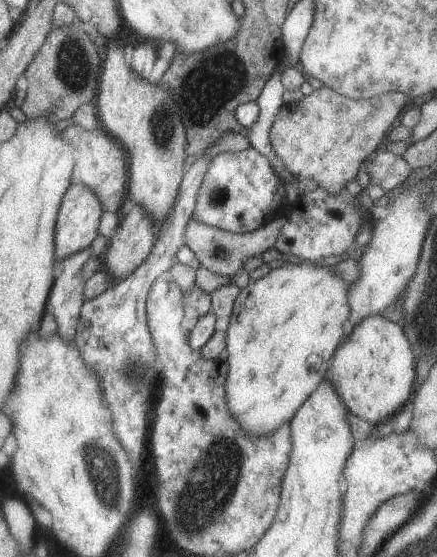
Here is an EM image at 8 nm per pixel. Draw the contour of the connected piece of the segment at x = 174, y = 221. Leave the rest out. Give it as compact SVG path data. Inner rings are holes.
M201 155L184 173L179 195L156 235L148 258L131 275L117 281L101 295L83 302L74 335L85 363L100 377L104 400L112 413L114 436L129 454L137 471L147 455L147 413L151 409L153 383L159 380L155 370L158 357L146 316L146 299L154 281L177 263L177 252L186 244L186 225L194 215L199 188L210 161L207 155Z

